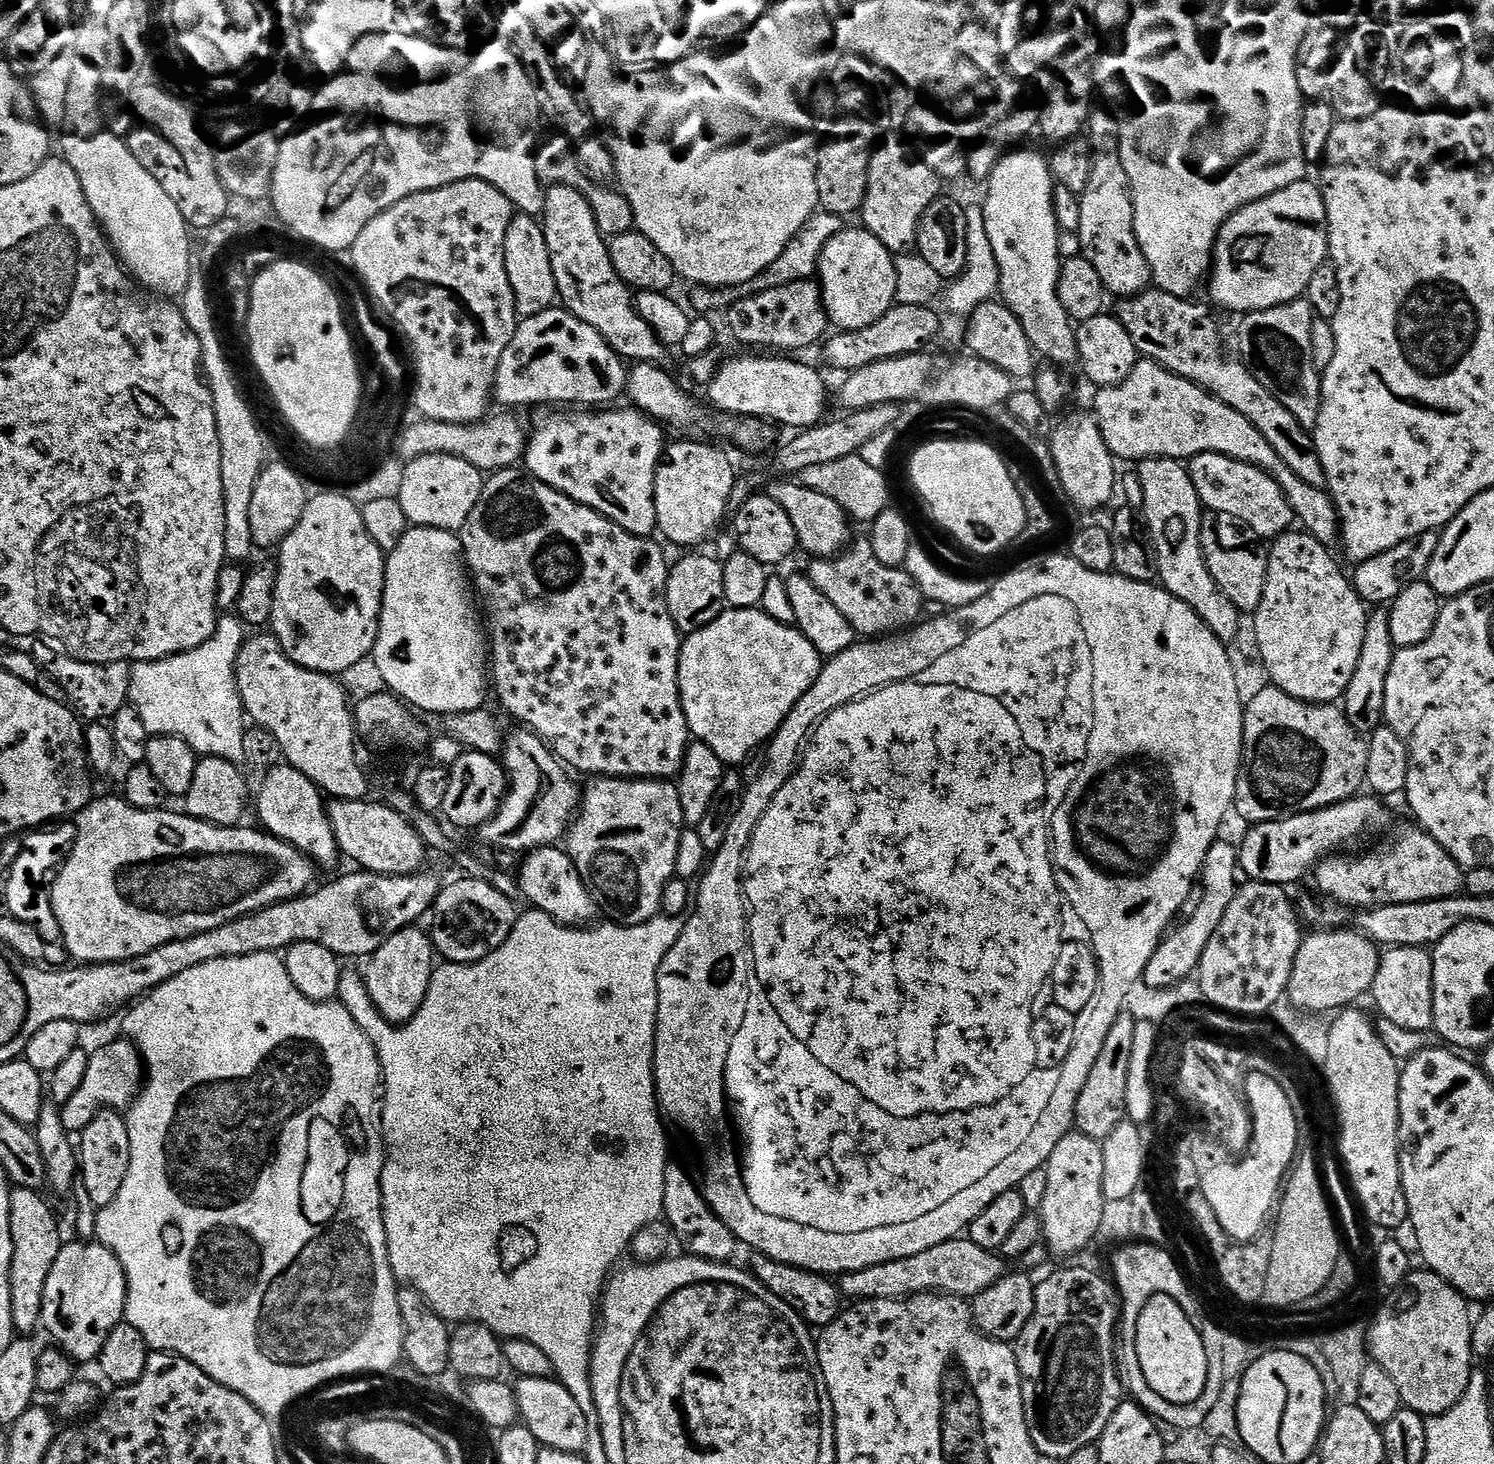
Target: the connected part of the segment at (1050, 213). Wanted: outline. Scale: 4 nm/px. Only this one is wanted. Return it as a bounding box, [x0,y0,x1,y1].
[982,150,1080,366]

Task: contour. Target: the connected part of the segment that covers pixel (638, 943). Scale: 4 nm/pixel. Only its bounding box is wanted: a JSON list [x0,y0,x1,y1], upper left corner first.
[338,911,685,1414]

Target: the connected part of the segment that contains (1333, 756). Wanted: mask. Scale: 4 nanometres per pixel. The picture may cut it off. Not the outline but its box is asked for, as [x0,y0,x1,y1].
[1235,688,1367,825]

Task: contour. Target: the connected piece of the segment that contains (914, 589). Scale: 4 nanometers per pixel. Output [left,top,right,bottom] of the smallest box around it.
[806,538,925,638]

